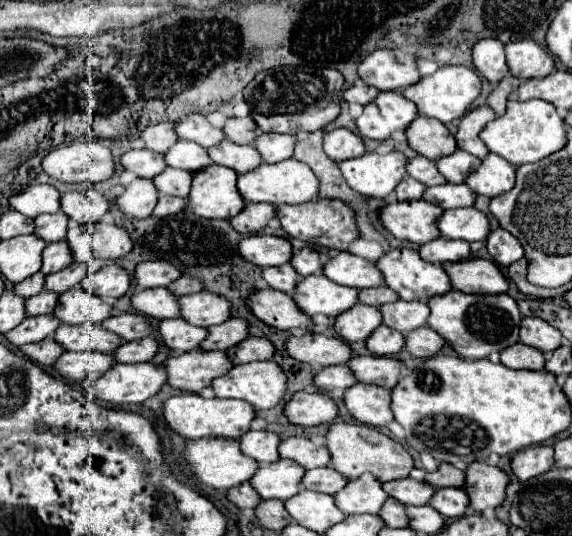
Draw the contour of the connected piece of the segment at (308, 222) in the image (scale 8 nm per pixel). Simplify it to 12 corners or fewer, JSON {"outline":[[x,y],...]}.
{"outline":[[318,198],[278,206],[290,238],[348,250],[358,238],[354,212]]}

